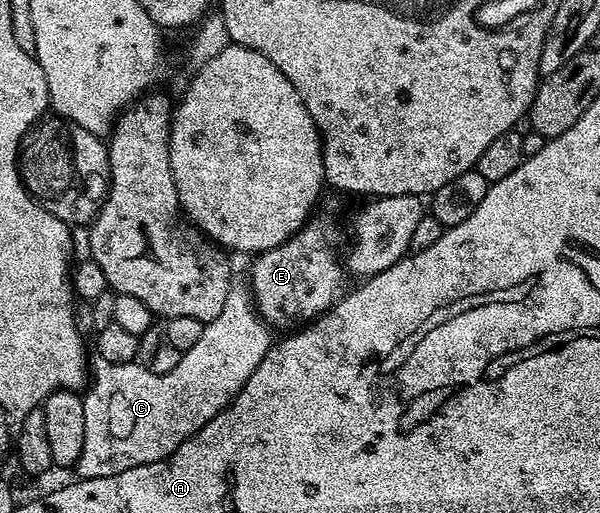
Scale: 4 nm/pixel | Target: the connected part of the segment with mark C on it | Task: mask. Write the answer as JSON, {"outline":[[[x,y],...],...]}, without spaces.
{"outline":[[[236,253],[231,256],[232,284],[226,293],[226,305],[218,317],[204,324],[202,341],[181,354],[178,365],[170,373],[150,373],[150,369],[135,363],[111,363],[96,357],[90,363],[90,382],[83,392],[84,424],[86,441],[82,441],[82,453],[74,464],[74,471],[80,479],[94,477],[114,477],[114,473],[126,473],[138,465],[150,465],[162,461],[182,445],[206,421],[210,421],[222,409],[232,404],[232,398],[250,381],[250,373],[262,365],[262,357],[272,347],[273,332],[267,323],[260,318],[256,304],[252,301],[250,283],[250,259],[247,254]]]}

